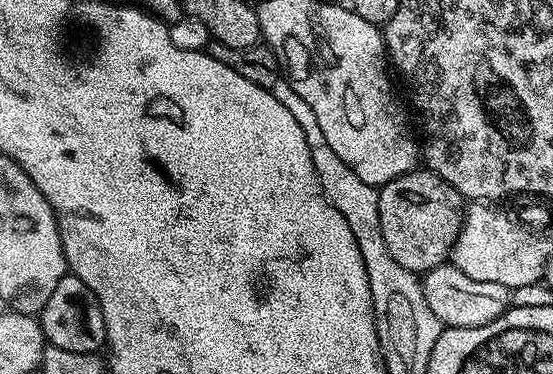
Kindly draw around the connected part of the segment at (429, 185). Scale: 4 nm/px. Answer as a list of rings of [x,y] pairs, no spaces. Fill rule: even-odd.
[[[417,168],[411,170],[409,174],[398,176],[379,187],[379,192],[378,216],[382,228],[382,240],[390,256],[394,256],[394,260],[398,260],[402,268],[413,272],[427,272],[435,266],[445,265],[452,253],[452,245],[456,243],[456,238],[460,235],[460,225],[464,222],[466,202],[459,192],[446,180],[435,177],[427,168]]]

